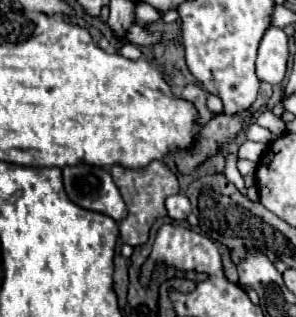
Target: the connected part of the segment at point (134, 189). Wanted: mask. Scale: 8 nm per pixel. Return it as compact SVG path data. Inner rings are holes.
M153 161L151 165L143 167L143 169L127 169L127 167L111 167L111 177L115 181L115 185L119 187L119 191L123 193L123 201L129 209L129 215L119 223L121 229L121 239L129 245L143 245L149 239L149 229L151 225L167 215L165 209L165 199L169 195L175 195L179 191L179 183L177 183L177 175L171 173L167 169L167 165L163 165L161 161Z

